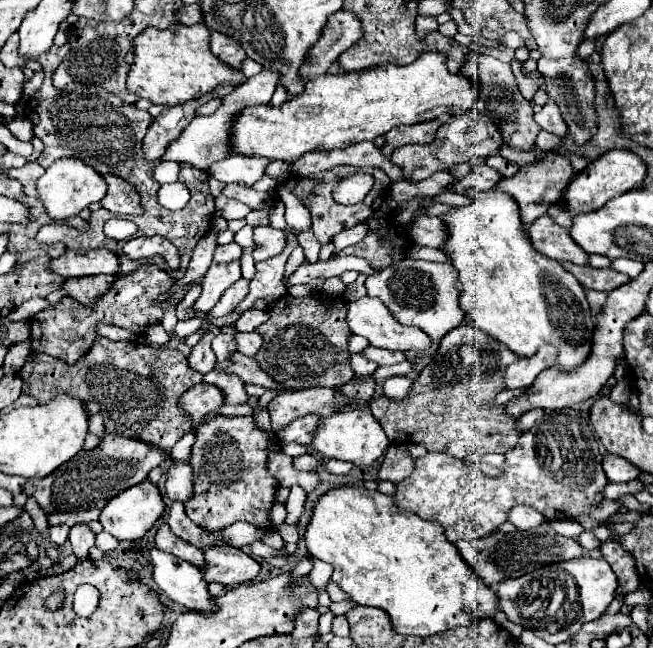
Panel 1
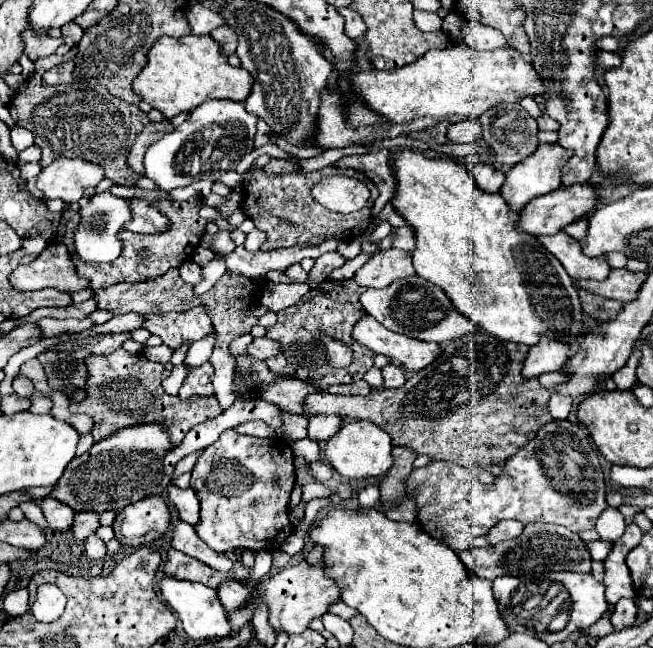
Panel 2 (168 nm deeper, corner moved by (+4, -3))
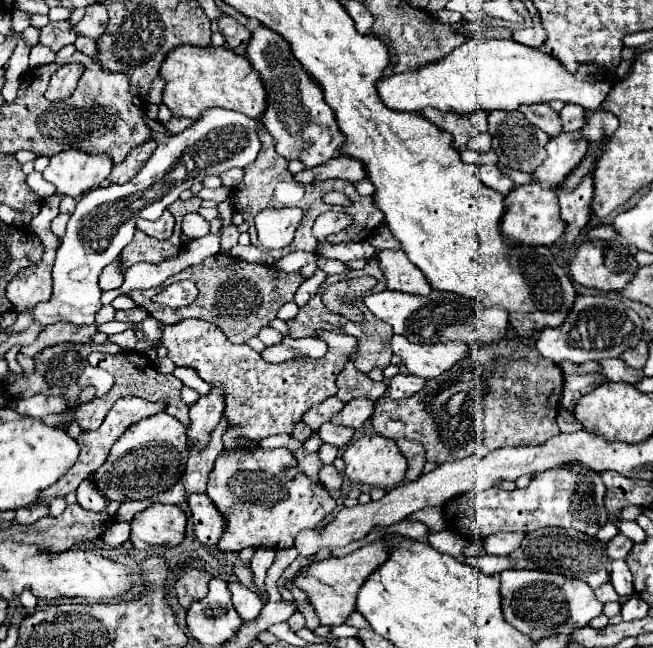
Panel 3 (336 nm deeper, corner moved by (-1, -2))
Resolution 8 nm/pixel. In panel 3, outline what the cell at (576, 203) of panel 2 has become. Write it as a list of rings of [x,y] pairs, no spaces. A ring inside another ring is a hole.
[[[539,182],[515,186],[505,196],[505,216],[501,220],[501,232],[505,234],[509,244],[527,244],[527,246],[555,244],[565,232],[565,222],[559,216],[557,194],[551,188],[547,188],[547,184]]]

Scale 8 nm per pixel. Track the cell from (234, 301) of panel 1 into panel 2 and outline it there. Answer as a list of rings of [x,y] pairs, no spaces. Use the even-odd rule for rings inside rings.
[[[212,331],[210,337],[202,337],[202,341],[196,341],[190,345],[188,349],[188,355],[186,355],[186,363],[188,367],[196,367],[196,365],[202,365],[204,361],[210,359],[210,353],[212,353],[212,347],[214,347],[214,337],[216,333]]]

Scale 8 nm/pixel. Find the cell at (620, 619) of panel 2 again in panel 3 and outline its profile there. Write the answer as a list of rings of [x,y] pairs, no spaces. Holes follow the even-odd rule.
[[[613,560],[611,562],[611,572],[609,572],[611,584],[619,598],[625,602],[629,594],[633,594],[633,584],[631,584],[631,570],[625,560]]]

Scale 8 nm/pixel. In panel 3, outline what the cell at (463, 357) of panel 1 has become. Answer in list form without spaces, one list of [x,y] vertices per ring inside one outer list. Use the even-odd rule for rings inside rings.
[[[503,338],[495,344],[473,346],[467,360],[453,366],[453,370],[441,374],[437,380],[429,380],[421,392],[407,400],[391,400],[389,396],[379,398],[371,420],[377,434],[391,440],[417,440],[425,446],[429,462],[445,464],[467,456],[485,456],[505,446],[543,444],[551,436],[559,434],[555,418],[561,392],[563,372],[557,364],[543,360],[543,356],[539,356],[539,350],[531,344],[525,344],[523,340]]]

